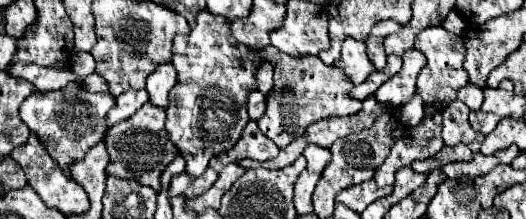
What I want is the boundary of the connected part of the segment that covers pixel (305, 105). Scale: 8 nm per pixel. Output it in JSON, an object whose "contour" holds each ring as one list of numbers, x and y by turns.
{"contour":[[272,45,267,49,261,49,259,53,267,57,275,67,273,78,275,87,267,95,267,111,257,123,259,123,259,129,279,149,287,147,293,139,301,137,313,121,319,121,325,117,345,117,345,115,359,113,361,101,355,101,349,97,353,83,347,81,341,69,325,65,319,57,291,57]]}

